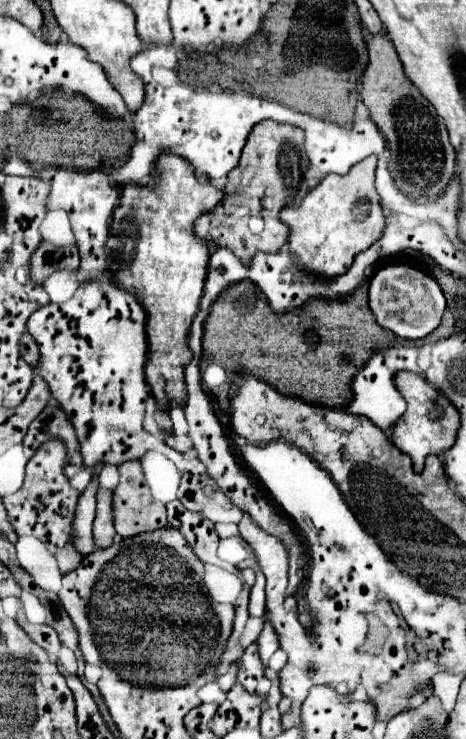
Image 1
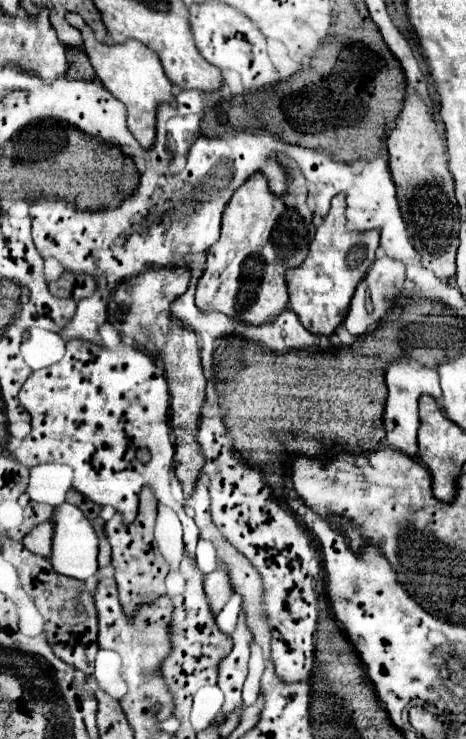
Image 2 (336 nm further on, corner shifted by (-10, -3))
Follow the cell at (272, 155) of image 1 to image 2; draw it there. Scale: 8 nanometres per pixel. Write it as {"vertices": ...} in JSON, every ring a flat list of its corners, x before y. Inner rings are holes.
{"vertices":[[283,154,279,160,287,166,285,194,273,194,263,172,255,172,229,200,221,220,221,236,207,250,207,268,197,284,195,302,199,310,217,310,247,324,263,324,263,320,277,316,287,306,285,272,305,260,315,226,313,212,305,206,305,176,289,156]]}

